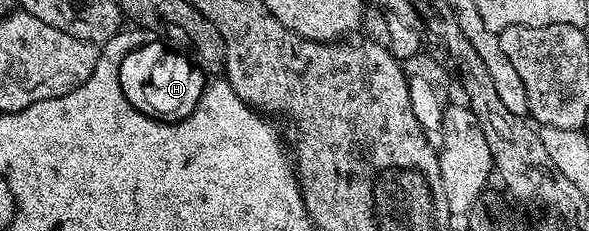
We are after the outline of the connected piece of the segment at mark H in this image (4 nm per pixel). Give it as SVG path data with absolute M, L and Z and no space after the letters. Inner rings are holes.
M149 41L136 50L130 48L118 67L118 81L122 93L135 110L168 123L183 121L200 102L207 75L186 54L159 41Z

